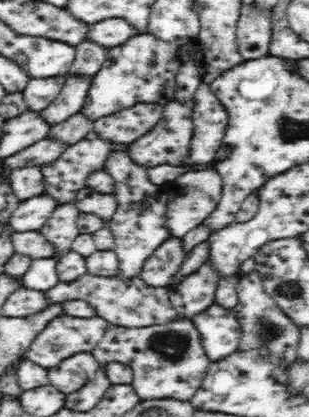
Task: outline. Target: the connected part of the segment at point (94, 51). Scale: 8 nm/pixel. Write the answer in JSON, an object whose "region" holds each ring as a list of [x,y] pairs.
{"region":[[[85,39],[74,46],[76,49],[75,61],[69,67],[69,73],[65,76],[95,76],[103,67],[107,59],[107,47],[103,47],[98,43],[93,43]]]}

